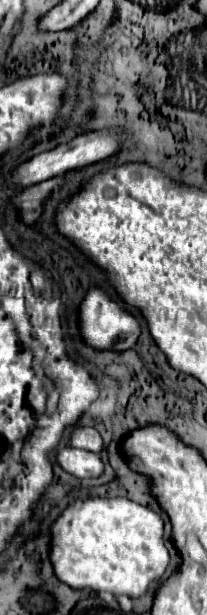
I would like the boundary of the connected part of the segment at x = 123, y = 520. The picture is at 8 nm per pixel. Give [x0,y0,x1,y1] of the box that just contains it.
[50,496,170,598]

